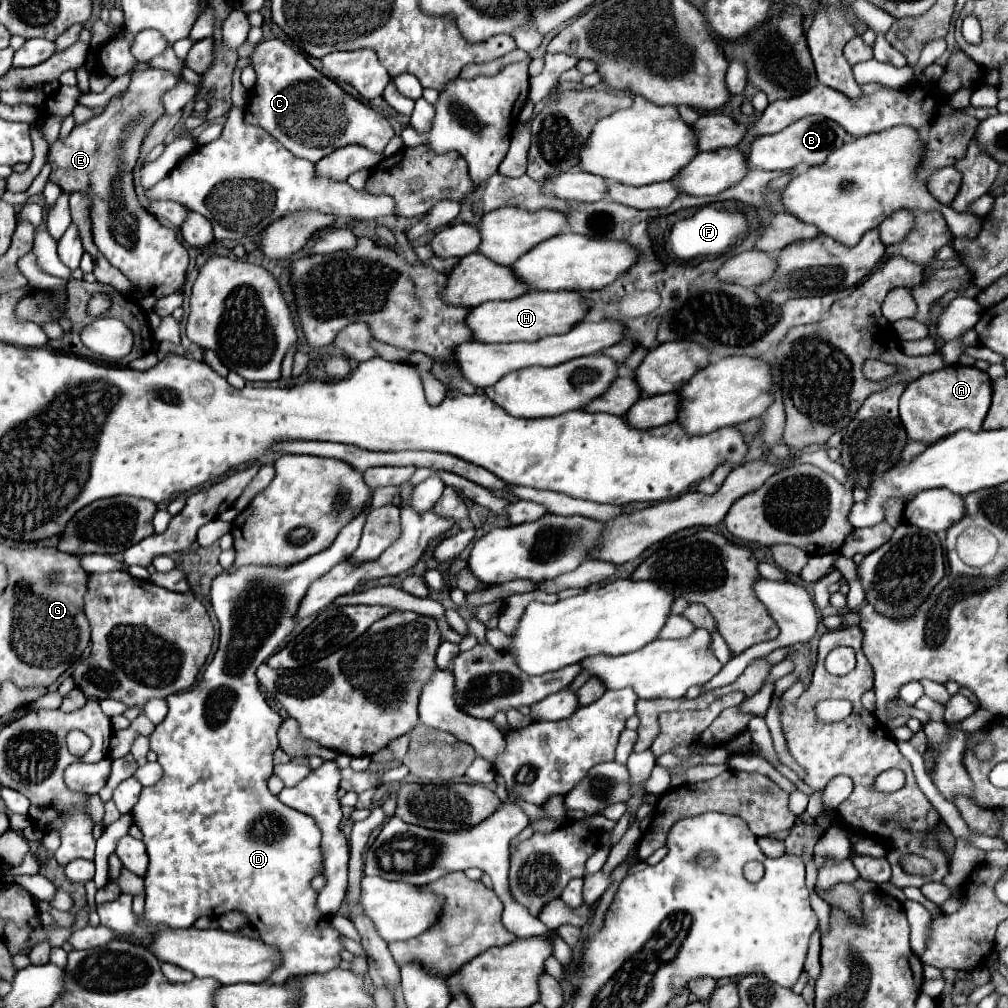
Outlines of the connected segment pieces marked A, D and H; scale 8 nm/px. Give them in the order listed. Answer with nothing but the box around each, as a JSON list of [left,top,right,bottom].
[[899,366,993,446],[97,508,369,984],[467,290,589,342]]

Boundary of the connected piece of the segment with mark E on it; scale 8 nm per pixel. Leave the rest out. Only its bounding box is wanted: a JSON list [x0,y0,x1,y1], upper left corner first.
[49,68,189,298]

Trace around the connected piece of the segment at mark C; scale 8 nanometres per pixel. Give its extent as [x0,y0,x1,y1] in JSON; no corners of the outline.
[245,40,395,162]

